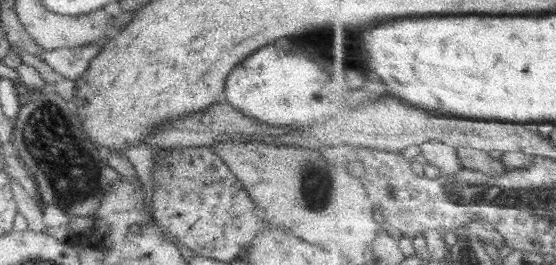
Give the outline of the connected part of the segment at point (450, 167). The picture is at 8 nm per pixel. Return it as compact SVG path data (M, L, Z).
M427 141L421 145L426 162L438 168L440 176L456 175L463 167L457 148L441 141Z

